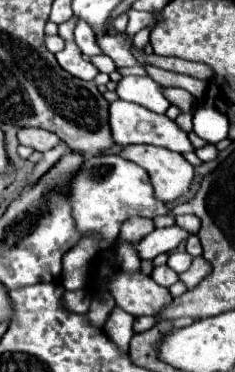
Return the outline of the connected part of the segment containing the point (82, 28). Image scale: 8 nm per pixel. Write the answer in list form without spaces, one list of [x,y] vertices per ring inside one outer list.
[[[78,18],[78,22],[76,22],[76,32],[74,32],[74,36],[76,36],[76,44],[80,46],[80,50],[82,50],[86,56],[100,56],[100,54],[104,54],[104,52],[100,50],[100,46],[96,44],[96,38],[94,38],[94,34],[92,34],[92,28],[90,28],[82,18]]]

